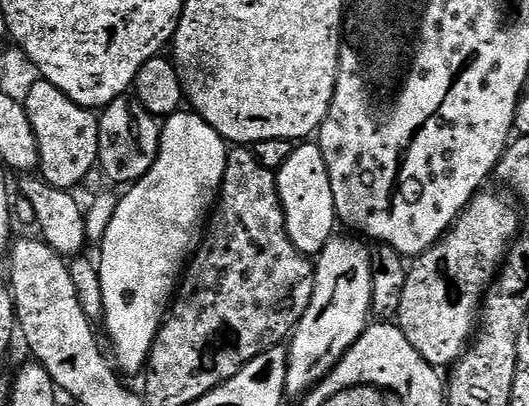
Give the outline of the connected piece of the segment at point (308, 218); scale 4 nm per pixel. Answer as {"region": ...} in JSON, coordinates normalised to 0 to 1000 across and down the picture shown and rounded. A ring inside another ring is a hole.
{"region":[[[569,350],[560,357],[550,379],[550,389],[543,389],[543,399],[535,399],[535,409],[524,416],[524,466],[527,468],[527,488],[535,507],[535,527],[539,530],[539,564],[550,586],[550,596],[575,631],[597,635],[607,628],[607,618],[618,606],[618,596],[631,589],[633,569],[629,559],[639,559],[637,520],[633,517],[633,478],[626,478],[626,438],[618,429],[618,399],[611,389],[605,362],[592,350]]]}

